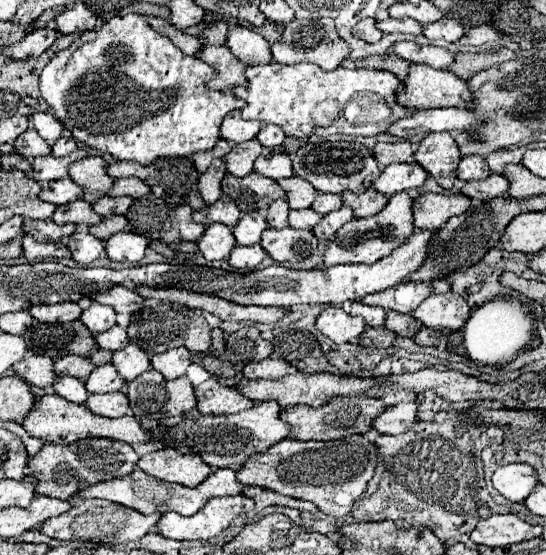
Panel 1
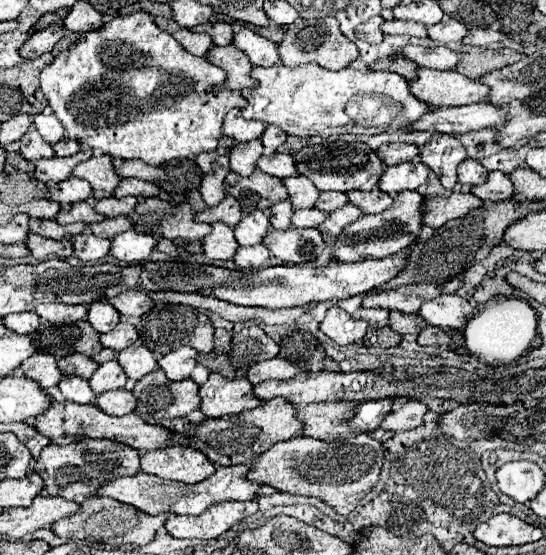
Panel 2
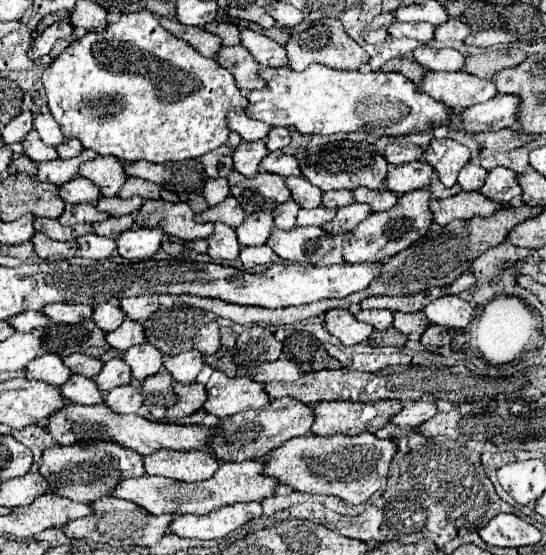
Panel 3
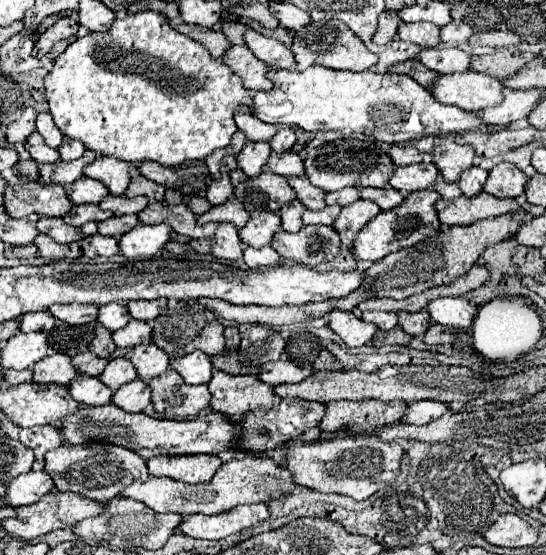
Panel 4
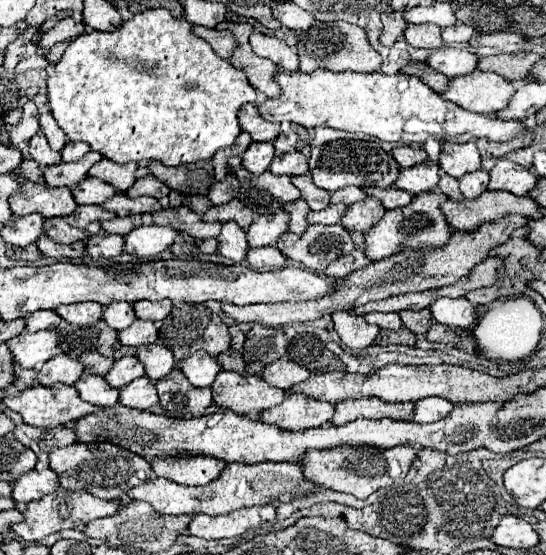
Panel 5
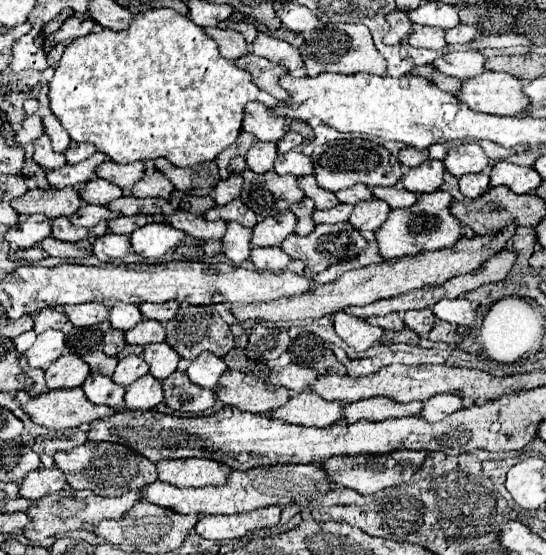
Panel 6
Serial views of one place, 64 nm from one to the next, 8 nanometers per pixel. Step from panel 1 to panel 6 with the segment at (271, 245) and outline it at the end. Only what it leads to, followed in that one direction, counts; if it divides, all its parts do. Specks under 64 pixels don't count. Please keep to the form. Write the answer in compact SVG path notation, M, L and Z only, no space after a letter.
M348 222L344 224L318 224L314 228L314 232L310 232L308 236L288 236L280 248L294 260L302 260L314 274L326 270L330 264L342 262L342 260L350 260L354 256L358 256L358 252L362 248L366 248L366 240L360 236L360 232L356 228L352 228Z

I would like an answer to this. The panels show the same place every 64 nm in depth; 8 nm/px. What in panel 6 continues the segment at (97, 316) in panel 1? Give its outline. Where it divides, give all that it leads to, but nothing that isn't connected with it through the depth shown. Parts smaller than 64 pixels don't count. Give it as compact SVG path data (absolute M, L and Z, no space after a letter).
M120 302L120 304L114 304L110 308L108 318L110 318L112 328L118 328L118 330L124 330L126 332L126 330L130 330L132 326L136 326L142 320L142 314L140 314L138 306Z

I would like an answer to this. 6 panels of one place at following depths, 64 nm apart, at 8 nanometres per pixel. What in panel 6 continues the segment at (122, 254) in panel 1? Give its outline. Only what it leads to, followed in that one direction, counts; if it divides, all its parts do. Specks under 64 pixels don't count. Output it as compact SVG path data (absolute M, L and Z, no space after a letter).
M146 224L130 234L130 246L134 254L144 258L160 258L168 250L176 248L184 238L182 230L176 230L168 224Z

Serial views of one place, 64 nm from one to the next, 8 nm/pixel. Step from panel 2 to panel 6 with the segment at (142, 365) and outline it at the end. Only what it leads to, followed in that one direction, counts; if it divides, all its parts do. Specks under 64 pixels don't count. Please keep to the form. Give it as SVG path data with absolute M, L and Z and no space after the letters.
M166 342L144 346L142 358L148 362L150 374L152 374L154 378L158 378L158 380L168 378L168 376L176 370L176 366L178 366L178 362L180 362L180 356L178 356L172 348L168 348Z

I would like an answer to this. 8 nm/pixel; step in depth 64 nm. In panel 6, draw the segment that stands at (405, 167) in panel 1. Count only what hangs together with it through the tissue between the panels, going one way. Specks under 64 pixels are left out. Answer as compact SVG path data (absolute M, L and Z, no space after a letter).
M428 160L422 166L404 170L402 186L404 186L404 190L416 192L416 194L434 192L442 184L442 174L444 174L444 162L442 160Z

